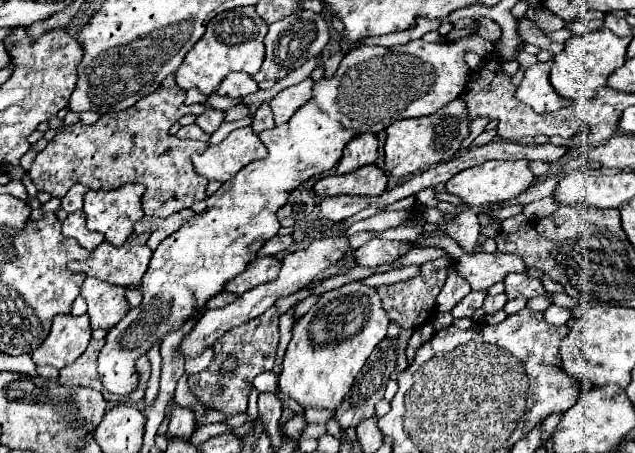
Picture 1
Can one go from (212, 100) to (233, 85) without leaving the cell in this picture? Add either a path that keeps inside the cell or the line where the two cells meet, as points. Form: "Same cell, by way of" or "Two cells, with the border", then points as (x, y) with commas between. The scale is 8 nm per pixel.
Two cells, with the border (215, 93), (220, 96), (227, 96), (230, 98), (237, 99), (242, 97), (243, 99)

